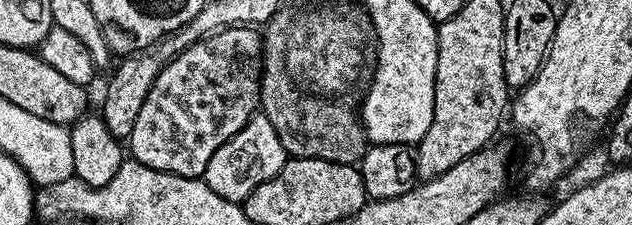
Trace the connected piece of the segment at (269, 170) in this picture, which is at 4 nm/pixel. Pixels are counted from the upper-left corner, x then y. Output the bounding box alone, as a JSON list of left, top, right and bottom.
[203,113,287,203]

